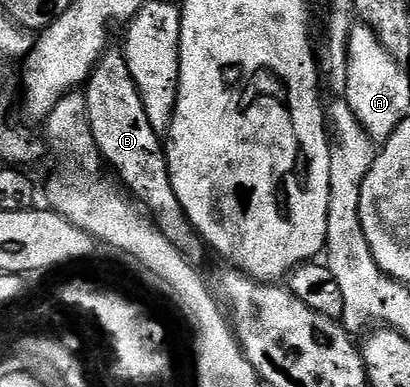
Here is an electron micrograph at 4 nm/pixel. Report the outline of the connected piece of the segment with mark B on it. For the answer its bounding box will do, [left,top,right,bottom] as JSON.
[83,48,203,259]

